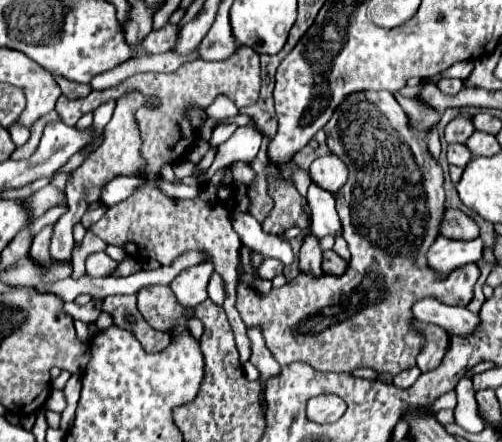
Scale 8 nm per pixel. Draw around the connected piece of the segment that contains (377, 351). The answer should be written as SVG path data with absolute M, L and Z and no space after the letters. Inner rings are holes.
M354 93L334 111L332 119L324 125L324 133L330 153L348 165L348 181L336 193L336 211L344 229L342 237L352 253L352 265L340 277L322 275L314 279L312 275L300 273L280 289L272 287L268 295L258 295L254 289L248 289L248 283L238 281L236 309L248 329L262 329L266 347L282 367L294 361L308 363L316 371L336 373L370 367L378 375L384 373L384 383L392 383L398 373L416 365L416 353L420 351L420 337L408 329L412 303L422 297L436 297L448 305L466 305L472 299L480 269L476 263L466 263L462 269L454 269L446 279L438 279L426 267L424 253L436 239L444 213L444 179L442 169L428 151L426 137L408 123L408 113L404 113L392 93Z

